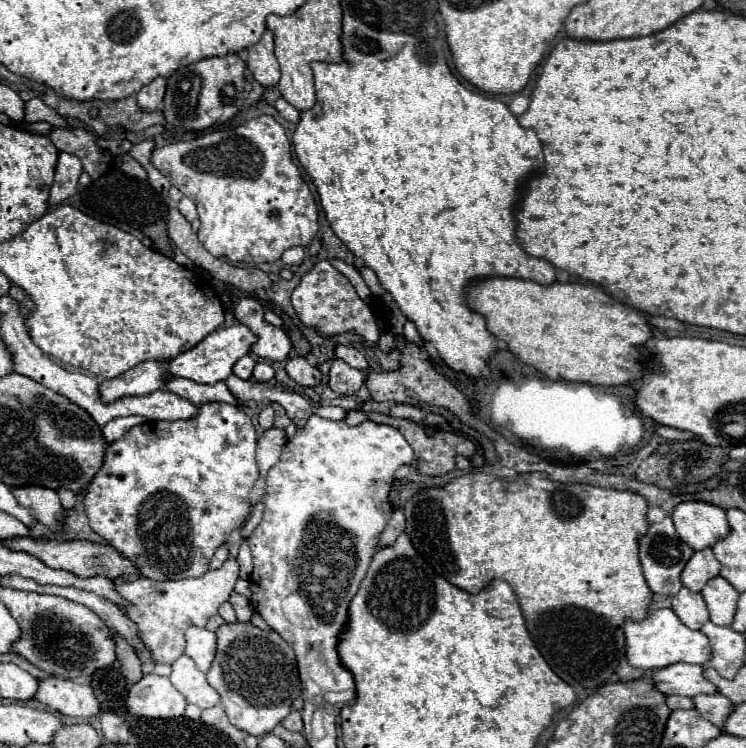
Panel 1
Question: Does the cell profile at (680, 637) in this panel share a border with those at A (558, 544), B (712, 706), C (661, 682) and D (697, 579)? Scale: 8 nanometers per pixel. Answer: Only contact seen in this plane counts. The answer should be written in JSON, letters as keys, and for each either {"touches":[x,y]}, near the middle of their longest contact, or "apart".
{"A":{"touches":[632,619]},"B":"apart","C":{"touches":[679,662]},"D":"apart"}

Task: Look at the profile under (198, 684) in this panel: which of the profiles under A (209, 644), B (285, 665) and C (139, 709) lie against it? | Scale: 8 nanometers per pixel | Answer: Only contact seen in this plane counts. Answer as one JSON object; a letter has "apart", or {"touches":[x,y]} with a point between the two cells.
{"A":{"touches":[195,663]},"B":{"touches":[213,687]},"C":{"touches":[177,690]}}

